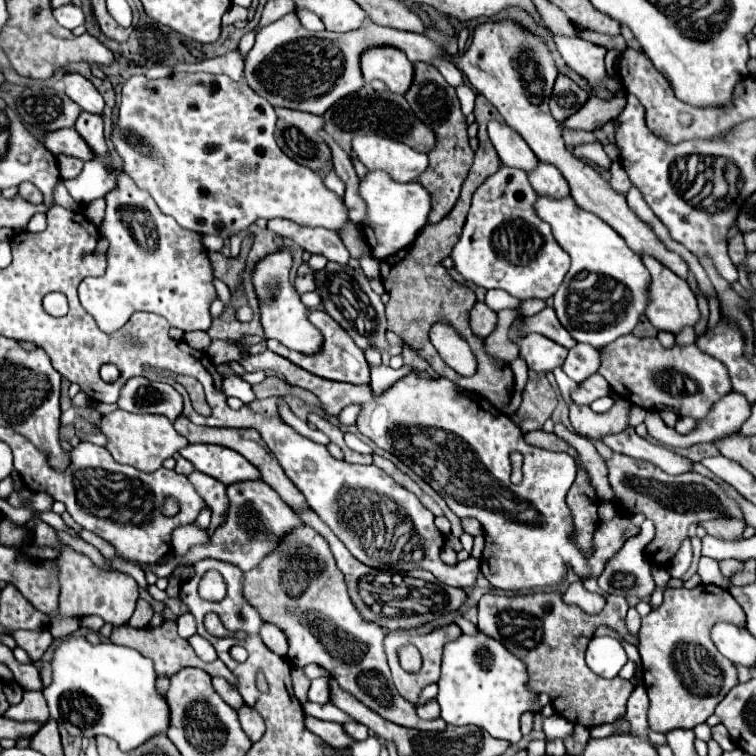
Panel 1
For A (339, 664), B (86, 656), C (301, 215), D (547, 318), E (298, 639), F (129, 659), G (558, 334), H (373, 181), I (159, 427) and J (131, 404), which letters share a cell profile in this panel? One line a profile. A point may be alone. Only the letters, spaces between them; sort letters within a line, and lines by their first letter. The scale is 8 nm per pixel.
A E
B F
C
D G
H
I
J

